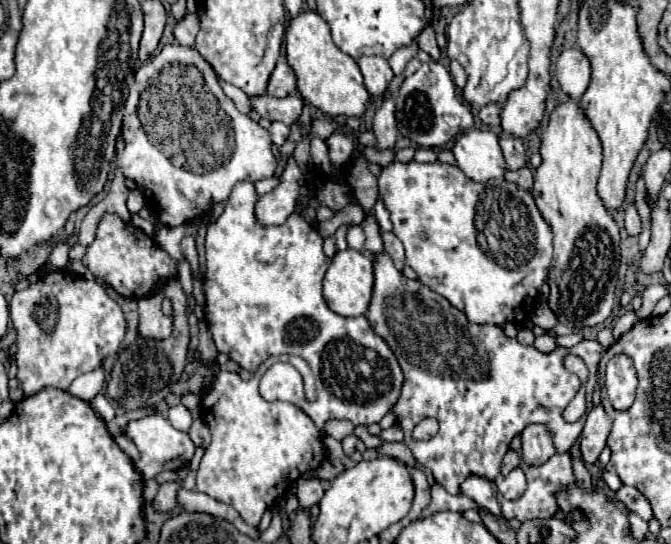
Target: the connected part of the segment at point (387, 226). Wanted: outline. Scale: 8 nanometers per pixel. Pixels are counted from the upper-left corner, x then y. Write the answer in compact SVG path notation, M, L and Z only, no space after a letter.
M380 199L376 201L374 213L376 213L376 219L378 219L378 223L380 223L382 231L392 231L392 223L390 223L390 215L388 215L388 209L386 209L386 205L384 205Z

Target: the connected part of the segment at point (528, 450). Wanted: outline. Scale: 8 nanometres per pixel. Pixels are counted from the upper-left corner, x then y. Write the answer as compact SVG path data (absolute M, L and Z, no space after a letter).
M528 425L522 431L520 439L522 439L522 461L526 465L542 465L556 453L552 435L544 425Z

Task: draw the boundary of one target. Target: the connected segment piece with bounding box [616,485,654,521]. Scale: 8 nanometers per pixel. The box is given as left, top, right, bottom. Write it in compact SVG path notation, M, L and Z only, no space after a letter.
M624 485L624 487L620 487L620 491L616 493L616 497L618 497L618 501L624 503L624 507L628 511L634 511L644 521L650 521L654 517L654 515L650 515L650 503L648 503L648 499L636 487Z

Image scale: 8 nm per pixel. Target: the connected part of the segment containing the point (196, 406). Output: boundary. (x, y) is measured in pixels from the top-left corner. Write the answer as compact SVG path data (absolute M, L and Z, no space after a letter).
M186 393L186 395L182 395L182 403L188 407L188 411L190 411L194 417L200 415L200 397L198 397L198 395Z

